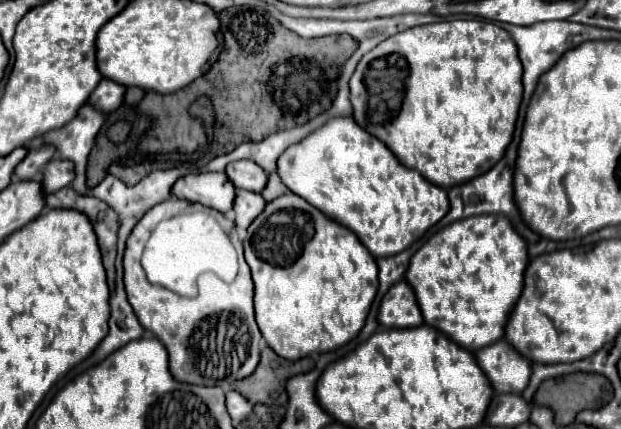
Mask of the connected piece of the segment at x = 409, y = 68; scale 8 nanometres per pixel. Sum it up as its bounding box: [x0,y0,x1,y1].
[350,20,522,188]

